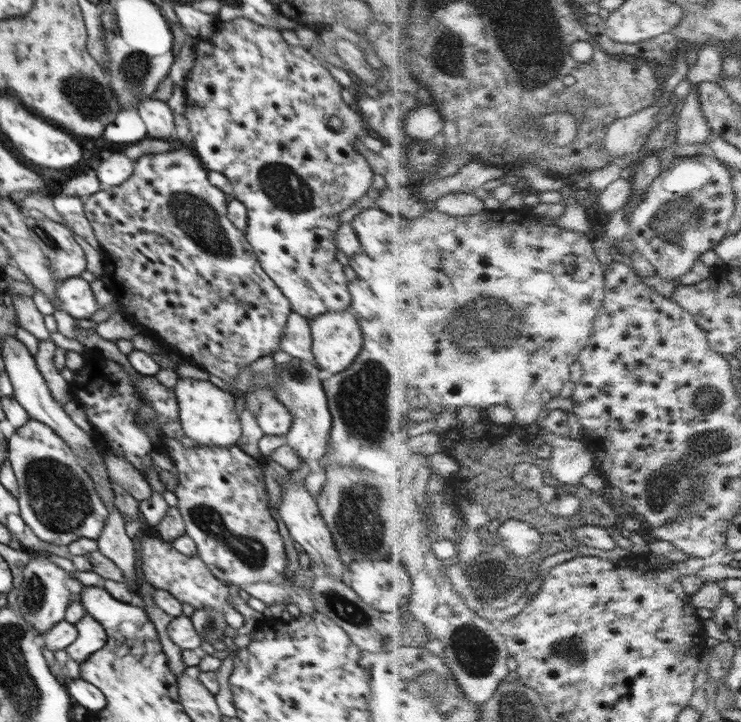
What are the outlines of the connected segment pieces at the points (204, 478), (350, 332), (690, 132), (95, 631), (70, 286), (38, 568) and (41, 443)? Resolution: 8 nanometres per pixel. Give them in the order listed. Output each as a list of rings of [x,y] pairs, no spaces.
[[[164,436],[162,439],[168,448],[168,454],[178,469],[178,486],[173,493],[178,497],[177,508],[185,522],[185,535],[194,540],[198,557],[206,563],[209,571],[227,585],[236,584],[246,590],[251,597],[258,599],[268,607],[293,603],[298,606],[300,617],[310,617],[316,612],[310,598],[310,587],[314,583],[314,572],[298,568],[292,579],[288,568],[289,559],[286,555],[278,524],[268,510],[268,496],[264,491],[262,469],[257,459],[234,445],[230,448],[195,445],[184,447],[180,441]]]
[[[351,310],[328,312],[310,320],[312,352],[316,362],[323,369],[324,376],[331,376],[346,370],[363,347],[363,334],[357,317]]]
[[[693,84],[691,93],[685,98],[685,103],[680,113],[677,140],[680,141],[680,144],[702,143],[703,146],[707,146],[705,151],[708,152],[712,128],[708,117],[706,117],[706,113],[704,112],[704,107],[702,107],[702,97],[700,97],[700,94],[699,84]]]
[[[88,614],[76,623],[75,627],[76,640],[65,649],[68,656],[80,664],[106,644],[107,634],[104,627]]]
[[[72,277],[61,281],[56,294],[56,305],[75,319],[90,319],[98,310],[98,301],[89,283],[82,277]]]
[[[34,552],[32,559],[24,568],[23,580],[16,590],[18,614],[32,624],[41,638],[46,634],[46,631],[54,627],[54,624],[65,619],[65,611],[70,604],[81,603],[82,588],[84,585],[70,575],[70,572],[54,562],[50,562],[48,558],[36,556],[36,552]]]
[[[28,419],[16,428],[8,442],[8,459],[18,486],[20,519],[41,541],[68,546],[78,538],[97,540],[109,516],[95,483],[70,446],[38,420]]]

